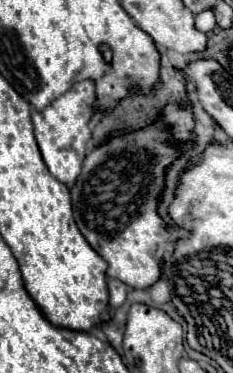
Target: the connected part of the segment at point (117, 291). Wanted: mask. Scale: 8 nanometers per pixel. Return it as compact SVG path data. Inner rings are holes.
M108 279L108 299L110 307L120 307L126 299L126 285L118 279Z

